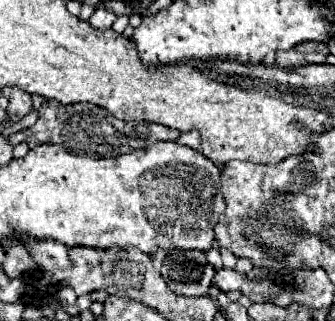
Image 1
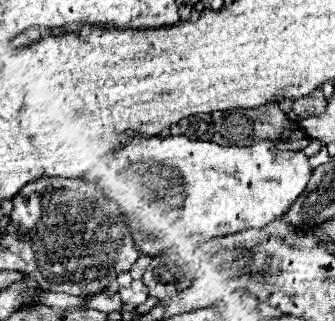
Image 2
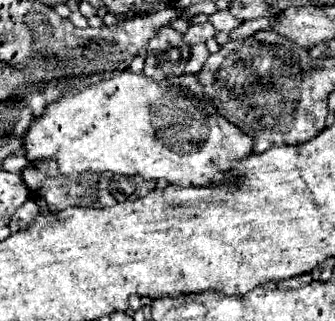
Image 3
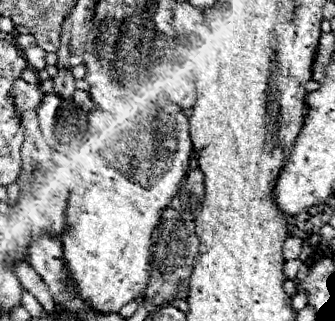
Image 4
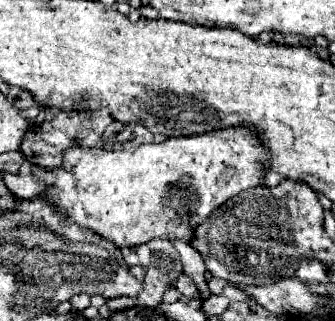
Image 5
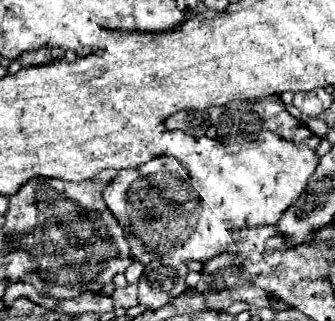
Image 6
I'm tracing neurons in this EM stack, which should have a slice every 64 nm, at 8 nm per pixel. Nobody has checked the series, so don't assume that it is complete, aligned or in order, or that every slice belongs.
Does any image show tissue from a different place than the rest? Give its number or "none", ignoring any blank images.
none

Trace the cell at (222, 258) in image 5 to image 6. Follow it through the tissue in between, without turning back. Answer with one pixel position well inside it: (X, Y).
(59, 236)

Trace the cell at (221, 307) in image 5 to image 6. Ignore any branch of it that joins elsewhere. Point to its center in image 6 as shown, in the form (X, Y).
(88, 303)

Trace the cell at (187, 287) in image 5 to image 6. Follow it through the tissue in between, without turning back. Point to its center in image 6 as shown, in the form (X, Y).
(123, 298)

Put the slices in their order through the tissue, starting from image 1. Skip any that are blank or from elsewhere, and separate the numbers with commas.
1, 4, 6, 2, 3, 5

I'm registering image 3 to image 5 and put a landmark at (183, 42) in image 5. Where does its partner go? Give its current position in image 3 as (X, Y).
(184, 279)

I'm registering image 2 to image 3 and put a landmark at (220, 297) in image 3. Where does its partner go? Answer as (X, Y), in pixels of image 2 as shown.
(109, 18)

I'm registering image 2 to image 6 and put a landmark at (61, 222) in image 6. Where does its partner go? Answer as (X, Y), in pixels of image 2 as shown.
(61, 217)

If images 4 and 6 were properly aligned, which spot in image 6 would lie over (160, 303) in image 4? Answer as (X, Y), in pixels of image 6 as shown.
(295, 114)

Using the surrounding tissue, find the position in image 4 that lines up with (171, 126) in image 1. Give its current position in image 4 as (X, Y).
(206, 172)

